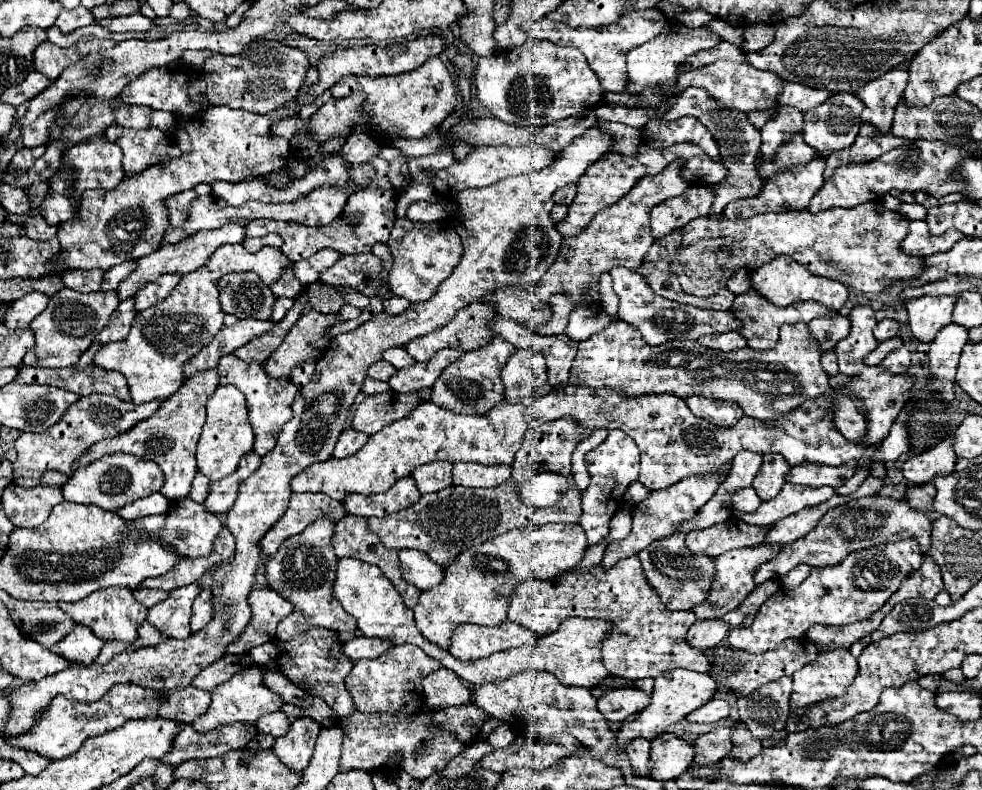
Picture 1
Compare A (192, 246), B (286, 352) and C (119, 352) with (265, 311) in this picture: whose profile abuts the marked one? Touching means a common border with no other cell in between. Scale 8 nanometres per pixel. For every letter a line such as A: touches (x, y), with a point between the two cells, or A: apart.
A: apart
B: apart
C: touches (236, 271)

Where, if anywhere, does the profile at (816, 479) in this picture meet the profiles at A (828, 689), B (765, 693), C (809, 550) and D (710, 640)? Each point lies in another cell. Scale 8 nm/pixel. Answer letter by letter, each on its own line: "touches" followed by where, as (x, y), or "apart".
A: apart
B: apart
C: apart
D: apart

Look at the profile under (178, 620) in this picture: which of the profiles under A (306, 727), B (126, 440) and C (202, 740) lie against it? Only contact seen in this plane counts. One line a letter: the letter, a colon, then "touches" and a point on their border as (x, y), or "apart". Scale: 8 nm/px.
A: apart
B: apart
C: apart

